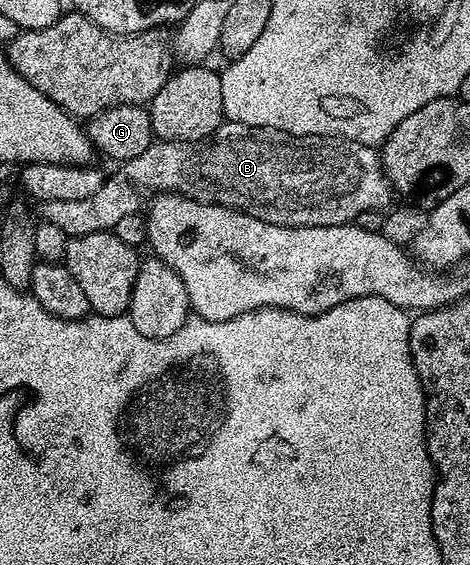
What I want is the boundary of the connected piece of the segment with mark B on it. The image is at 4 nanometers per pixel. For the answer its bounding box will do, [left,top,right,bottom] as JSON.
[64,122,392,237]

